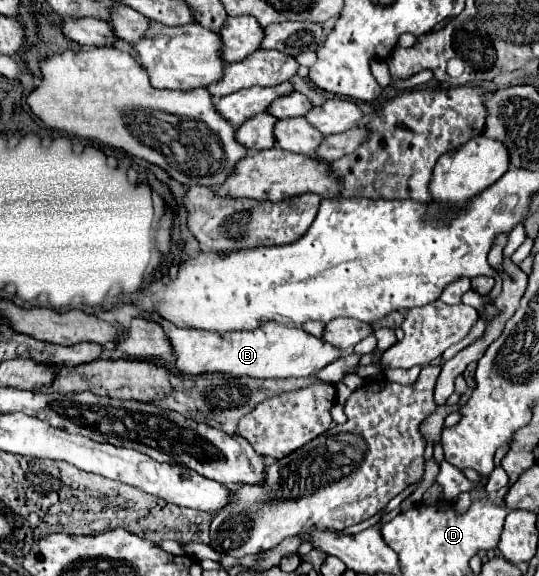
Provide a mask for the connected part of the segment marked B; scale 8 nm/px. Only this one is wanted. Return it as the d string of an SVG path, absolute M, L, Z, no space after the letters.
M154 316L158 324L164 326L174 354L178 356L178 370L184 374L206 374L220 372L230 376L252 376L252 378L290 378L290 376L312 376L330 362L344 356L344 352L328 342L322 342L316 336L310 336L302 328L286 326L278 322L266 322L256 330L242 332L206 332L206 330L190 330L178 328L158 316Z

